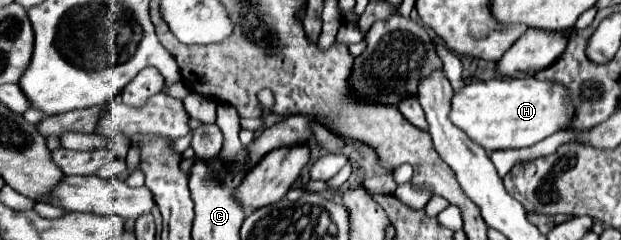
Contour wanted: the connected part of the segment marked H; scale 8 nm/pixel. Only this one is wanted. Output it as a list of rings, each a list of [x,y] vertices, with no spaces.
[[[490,79],[464,85],[452,97],[450,121],[462,129],[474,143],[488,153],[498,149],[516,149],[538,143],[554,131],[566,129],[574,117],[574,107],[566,89],[556,83],[526,79]]]

